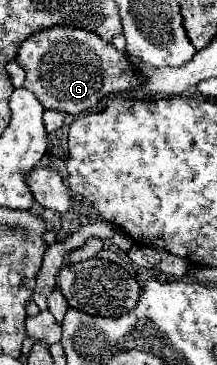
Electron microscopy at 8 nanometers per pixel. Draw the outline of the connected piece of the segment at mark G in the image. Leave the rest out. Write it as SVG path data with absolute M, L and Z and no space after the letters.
M51 27L31 35L21 43L17 63L25 71L23 87L35 93L45 109L63 111L75 117L95 111L107 95L137 89L137 77L133 75L133 67L129 67L125 55L101 37L81 29Z

